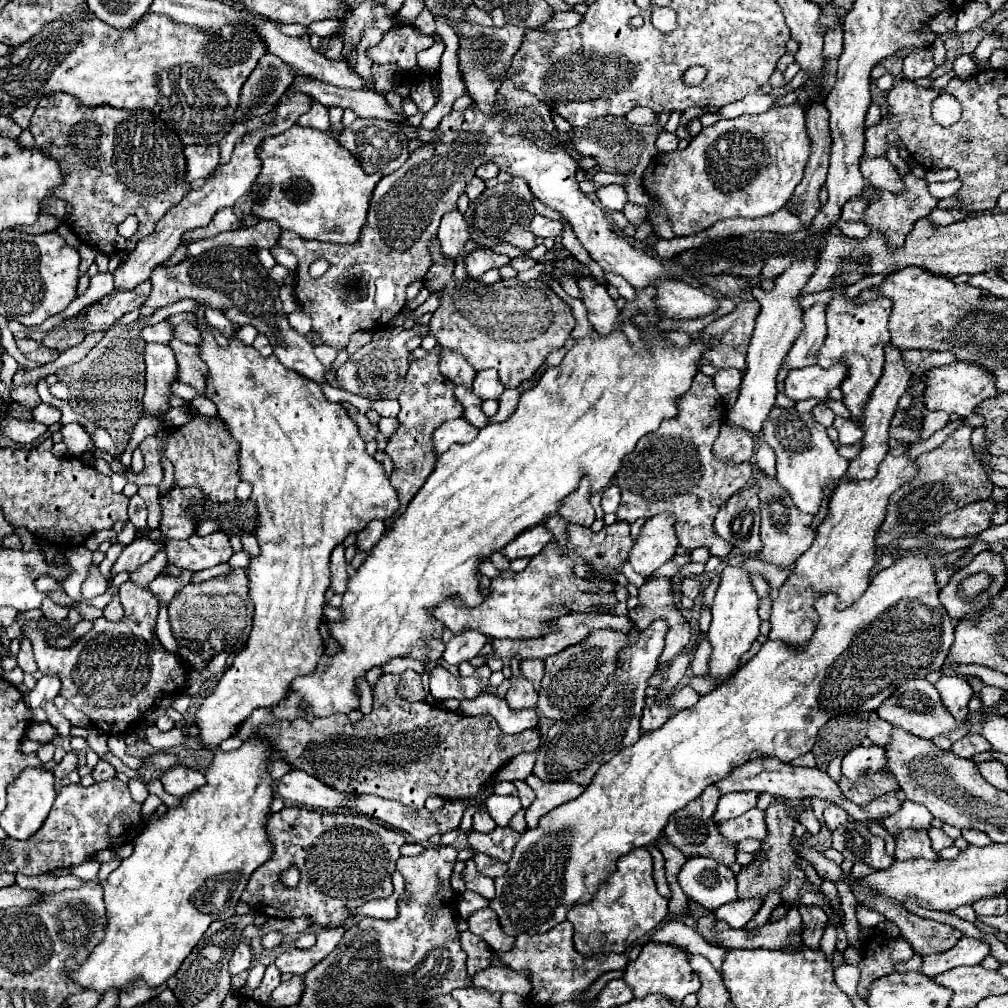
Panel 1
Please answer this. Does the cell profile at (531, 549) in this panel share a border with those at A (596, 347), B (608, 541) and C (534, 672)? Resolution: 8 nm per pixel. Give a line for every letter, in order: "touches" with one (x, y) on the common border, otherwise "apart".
A: touches (521, 533)
B: touches (542, 549)
C: apart

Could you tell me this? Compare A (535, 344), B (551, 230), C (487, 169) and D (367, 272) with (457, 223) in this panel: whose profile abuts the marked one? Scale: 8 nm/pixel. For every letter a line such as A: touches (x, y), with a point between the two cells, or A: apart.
A: touches (441, 252)
B: apart
C: apart
D: touches (442, 219)

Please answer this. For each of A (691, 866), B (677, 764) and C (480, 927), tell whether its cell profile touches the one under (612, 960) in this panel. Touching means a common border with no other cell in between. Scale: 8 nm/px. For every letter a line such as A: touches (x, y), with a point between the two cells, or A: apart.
A: apart
B: touches (542, 931)
C: touches (509, 948)

